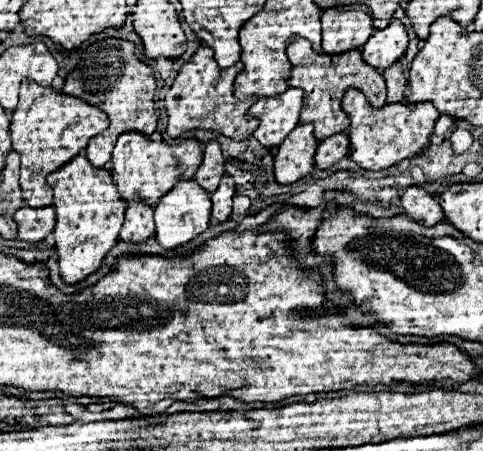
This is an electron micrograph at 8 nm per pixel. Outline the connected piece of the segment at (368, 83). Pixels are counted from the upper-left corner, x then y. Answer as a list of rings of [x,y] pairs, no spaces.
[[[297,39],[287,47],[287,57],[291,61],[291,73],[287,77],[289,87],[303,89],[303,109],[301,109],[301,123],[315,125],[315,139],[323,141],[335,133],[347,131],[347,115],[341,111],[343,93],[353,87],[367,95],[369,105],[383,107],[385,105],[385,81],[383,75],[369,67],[359,51],[347,51],[343,55],[325,55],[315,53],[307,39]]]

